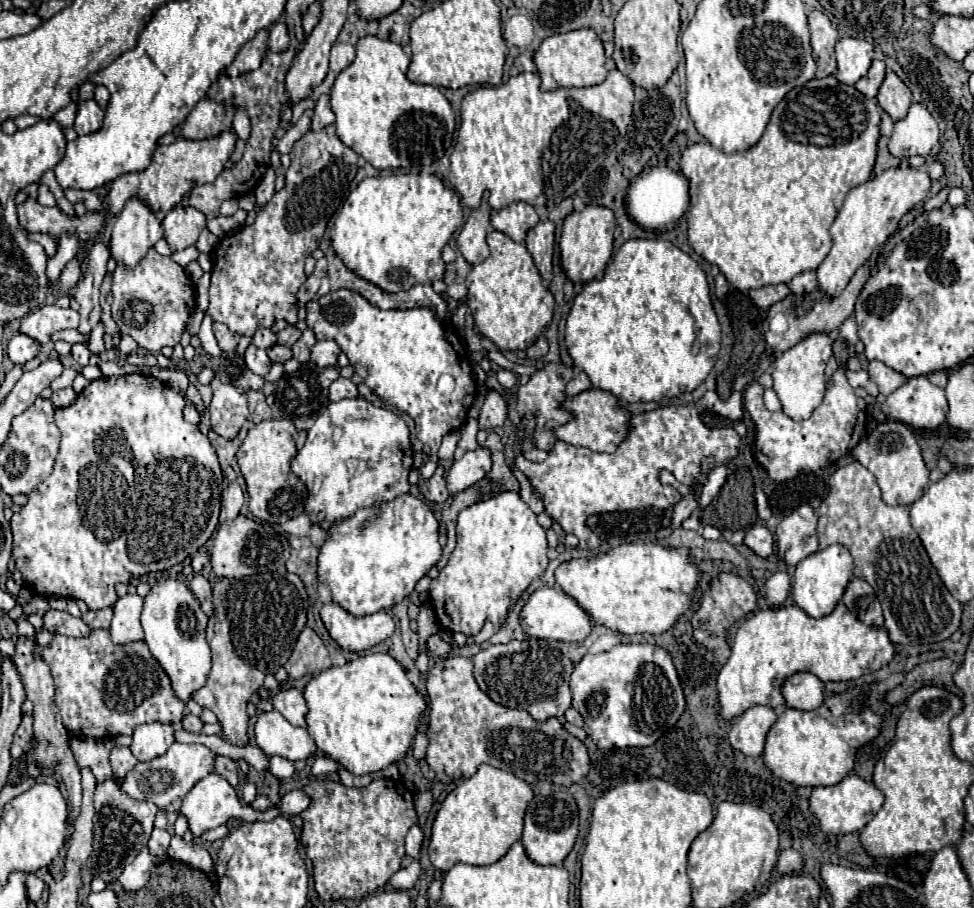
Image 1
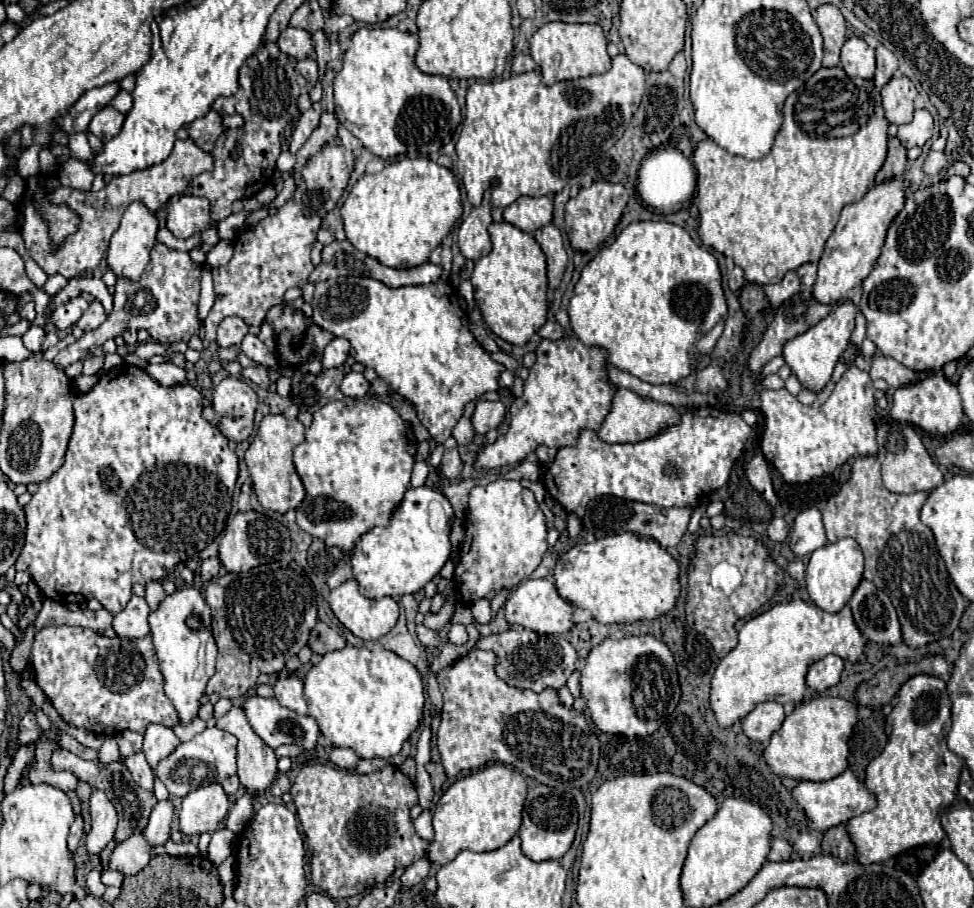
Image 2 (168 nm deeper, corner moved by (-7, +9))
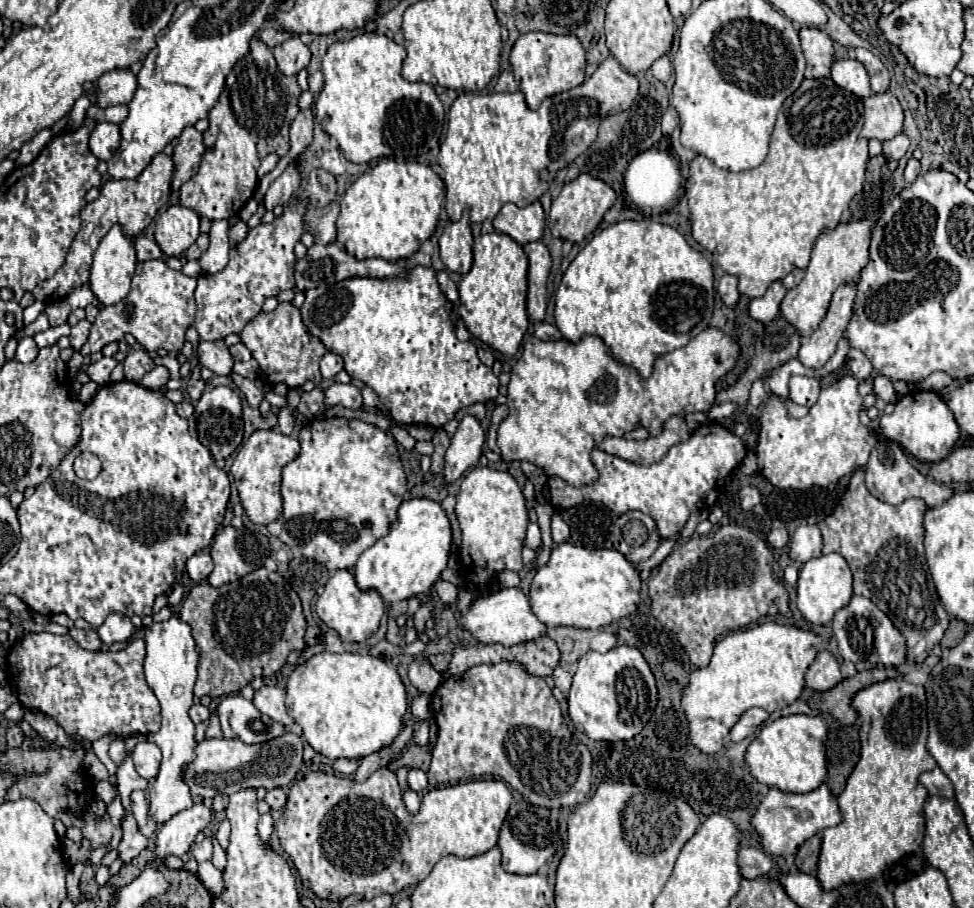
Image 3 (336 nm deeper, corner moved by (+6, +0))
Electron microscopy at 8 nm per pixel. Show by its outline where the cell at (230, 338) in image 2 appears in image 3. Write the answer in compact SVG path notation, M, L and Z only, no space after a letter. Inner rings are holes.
M214 340L214 342L200 342L198 348L198 360L202 366L210 368L214 374L230 374L232 372L232 364L234 358L228 350L228 346L224 344L224 340Z

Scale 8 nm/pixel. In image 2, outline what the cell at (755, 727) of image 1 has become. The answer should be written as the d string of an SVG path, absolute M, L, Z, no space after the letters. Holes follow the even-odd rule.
M765 701L765 703L759 703L743 721L743 731L749 739L753 741L759 741L763 745L769 743L771 735L781 727L785 719L785 709L781 703L775 703L775 701Z

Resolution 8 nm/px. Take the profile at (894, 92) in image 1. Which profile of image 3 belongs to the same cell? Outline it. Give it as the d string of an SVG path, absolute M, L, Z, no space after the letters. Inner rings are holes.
M892 92L872 94L864 100L864 138L878 138L880 142L894 138L902 132L904 122L904 110L898 102L898 98Z

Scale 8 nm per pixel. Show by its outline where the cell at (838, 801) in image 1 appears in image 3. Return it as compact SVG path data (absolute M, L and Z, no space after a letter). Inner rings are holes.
M826 782L806 794L790 794L778 788L770 788L768 796L760 802L756 814L752 816L752 824L760 834L764 850L770 856L792 856L796 854L798 846L804 844L808 838L830 826L838 826L840 822L842 822L840 806Z

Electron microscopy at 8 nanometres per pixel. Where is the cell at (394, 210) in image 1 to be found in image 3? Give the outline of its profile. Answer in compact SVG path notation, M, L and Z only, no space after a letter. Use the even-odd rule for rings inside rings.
M392 158L380 160L374 168L364 172L352 186L344 192L340 200L340 214L336 220L338 242L344 244L346 252L358 260L366 258L382 258L388 262L410 258L420 250L424 240L428 240L438 224L438 216L444 202L444 182L430 166L418 162L396 162Z

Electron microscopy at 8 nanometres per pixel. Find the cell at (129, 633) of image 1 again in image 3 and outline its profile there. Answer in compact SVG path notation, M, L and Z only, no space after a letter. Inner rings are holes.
M110 614L106 622L98 628L98 636L104 644L112 642L128 642L136 634L136 626L130 622L128 616L124 614Z

